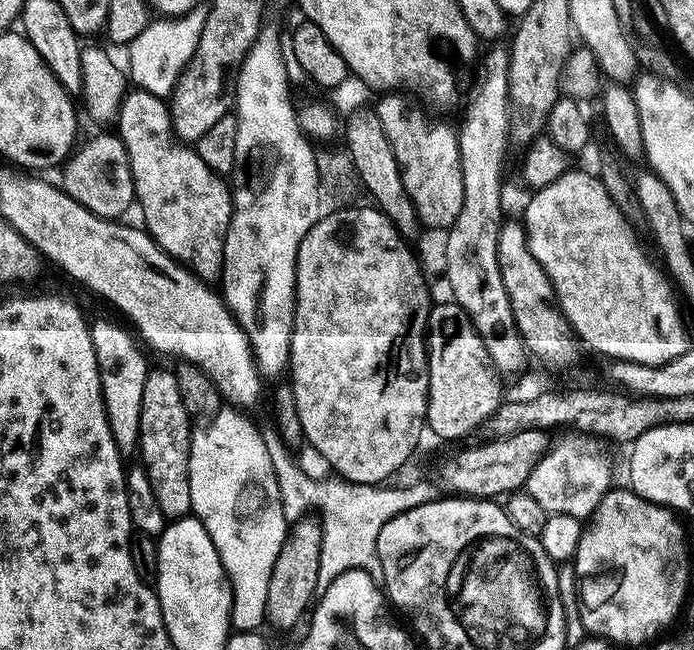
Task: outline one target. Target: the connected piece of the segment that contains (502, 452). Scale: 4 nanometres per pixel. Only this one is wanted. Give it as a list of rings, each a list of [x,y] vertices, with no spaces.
[[[535,428],[516,432],[513,436],[489,439],[489,444],[480,444],[477,448],[464,448],[461,452],[446,457],[440,466],[433,470],[431,481],[441,493],[455,493],[460,498],[507,497],[527,485],[529,474],[534,470],[534,466],[538,466],[538,462],[550,447],[548,436],[547,431]]]

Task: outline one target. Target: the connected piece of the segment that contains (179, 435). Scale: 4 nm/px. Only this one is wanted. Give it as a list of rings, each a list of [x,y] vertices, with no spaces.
[[[153,367],[146,378],[146,390],[142,390],[142,422],[140,423],[139,455],[148,471],[158,506],[169,521],[179,520],[192,511],[190,502],[190,478],[188,459],[194,428],[182,406],[182,394],[178,394],[178,378],[175,371]]]

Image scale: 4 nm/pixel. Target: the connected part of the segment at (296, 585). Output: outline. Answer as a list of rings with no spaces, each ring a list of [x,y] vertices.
[[[312,518],[297,520],[289,527],[288,536],[278,554],[278,562],[274,562],[274,570],[270,574],[270,590],[266,590],[266,620],[269,625],[292,628],[304,615],[304,619],[309,615],[318,596],[316,587],[322,553],[322,534],[321,525]]]

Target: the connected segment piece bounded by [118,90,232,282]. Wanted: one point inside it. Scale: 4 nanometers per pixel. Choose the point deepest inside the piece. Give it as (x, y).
(187, 207)

